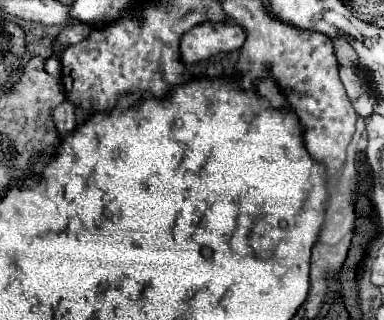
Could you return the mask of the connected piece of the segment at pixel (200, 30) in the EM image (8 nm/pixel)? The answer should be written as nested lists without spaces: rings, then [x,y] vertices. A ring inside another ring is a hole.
[[[200,23],[180,39],[180,57],[186,63],[198,63],[216,53],[228,53],[246,41],[246,31],[236,23]]]

